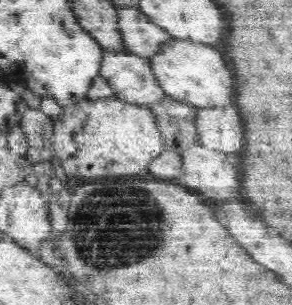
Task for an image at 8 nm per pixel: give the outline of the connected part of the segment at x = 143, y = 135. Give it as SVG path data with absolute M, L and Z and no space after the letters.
M119 97L79 102L64 106L64 112L54 122L53 146L55 155L67 175L81 177L111 177L123 173L148 171L149 164L163 151L157 118L150 106L127 103Z

